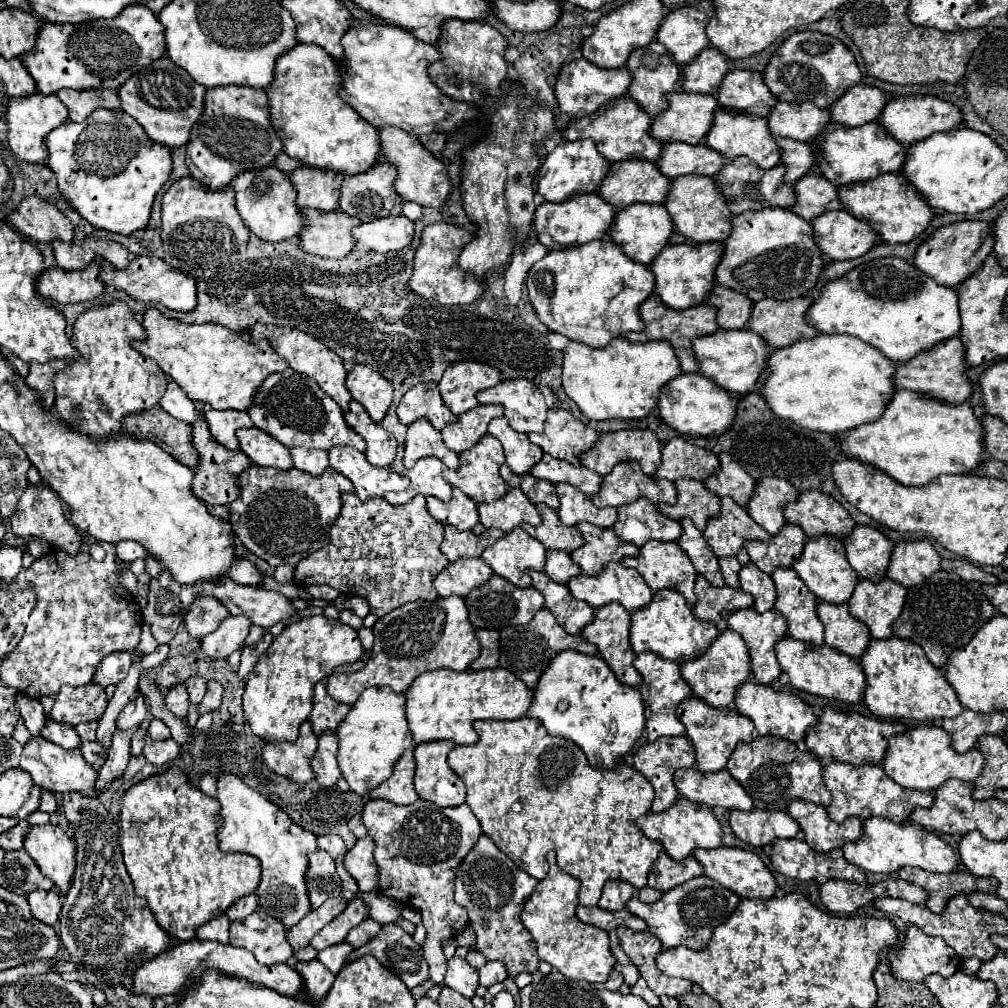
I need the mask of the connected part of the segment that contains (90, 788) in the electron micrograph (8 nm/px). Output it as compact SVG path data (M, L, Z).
M31 739L25 747L23 747L23 755L21 755L21 765L23 771L27 771L35 785L51 791L51 793L81 793L85 797L93 797L97 795L97 771L85 763L85 759L81 757L79 749L73 751L65 751L57 745L53 745L51 741L45 739Z

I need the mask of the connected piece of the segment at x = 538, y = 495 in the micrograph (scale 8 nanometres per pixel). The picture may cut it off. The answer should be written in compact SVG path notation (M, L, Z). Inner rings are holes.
M507 465L501 467L501 477L505 479L505 483L509 487L517 487L521 489L529 501L533 505L537 503L545 503L547 507L551 509L559 509L559 499L557 499L557 493L555 493L555 485L549 483L549 481L537 481L533 475L515 475Z

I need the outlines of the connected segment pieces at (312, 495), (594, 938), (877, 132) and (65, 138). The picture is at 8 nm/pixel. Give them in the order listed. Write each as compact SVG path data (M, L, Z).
M251 465L239 475L239 487L239 499L229 505L229 523L239 541L273 567L285 563L295 567L301 559L325 547L329 543L329 529L341 513L341 495L353 491L351 481L331 467L323 475L313 477L299 469L283 471Z
M555 853L547 857L549 873L543 881L539 881L537 889L525 903L521 913L521 921L537 943L537 953L541 961L553 965L553 969L561 971L571 981L589 981L589 983L605 983L611 971L615 969L615 959L609 949L609 937L599 927L587 925L577 919L577 891L579 881L569 873L561 871L555 863Z
M831 123L831 131L825 133L819 141L819 157L823 158L819 160L818 169L835 187L841 187L841 185L855 183L855 181L875 179L881 173L899 173L905 161L905 153L907 149L901 143L897 143L893 137L889 137L887 131L879 123L867 123L861 127L841 127L841 125Z
M97 109L81 123L67 121L65 125L53 129L49 137L45 137L45 147L49 151L47 165L57 175L61 195L65 197L65 201L69 201L71 209L85 217L93 227L119 235L131 235L147 225L155 195L159 193L159 189L163 187L171 173L169 147L151 141L143 127L121 109L119 111Z

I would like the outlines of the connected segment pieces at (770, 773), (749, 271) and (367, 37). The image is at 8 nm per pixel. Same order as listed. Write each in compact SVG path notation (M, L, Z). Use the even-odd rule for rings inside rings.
M757 737L753 739L751 743L739 743L735 747L735 751L731 753L729 757L729 763L727 763L727 771L743 785L743 789L749 793L749 797L753 799L753 807L755 809L771 809L771 811L787 811L789 803L793 799L805 799L805 801L811 801L815 805L823 805L827 807L829 805L829 799L831 799L831 793L829 789L825 787L823 783L823 777L821 777L821 763L815 755L811 755L809 751L801 751L797 745L785 741L785 739L779 739L779 737Z
M761 209L735 215L731 221L731 237L723 243L723 257L715 269L715 281L719 285L727 285L737 293L745 293L751 301L761 301L765 297L771 299L793 299L805 295L815 283L823 269L823 257L819 247L813 241L811 223L795 215L791 209Z
M353 25L341 39L343 57L335 59L341 73L339 95L371 125L393 125L419 137L433 131L455 131L457 125L479 115L475 105L453 101L439 93L427 75L427 65L437 61L439 51L393 25Z

